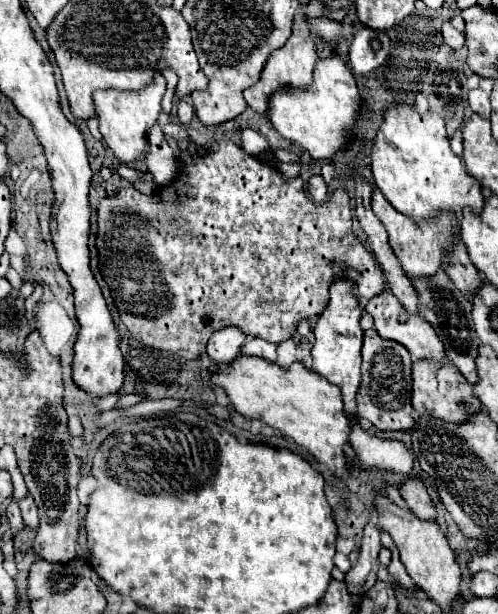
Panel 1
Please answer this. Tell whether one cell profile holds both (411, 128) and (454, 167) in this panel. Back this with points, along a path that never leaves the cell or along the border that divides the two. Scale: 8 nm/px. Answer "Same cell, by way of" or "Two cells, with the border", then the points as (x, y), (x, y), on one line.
Same cell, by way of (445, 161)

